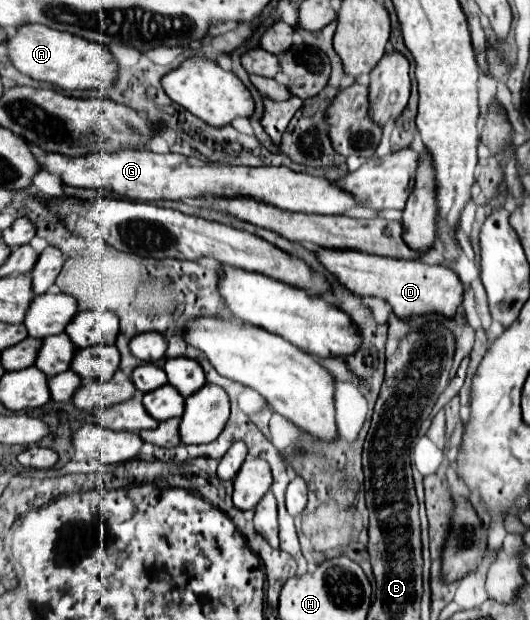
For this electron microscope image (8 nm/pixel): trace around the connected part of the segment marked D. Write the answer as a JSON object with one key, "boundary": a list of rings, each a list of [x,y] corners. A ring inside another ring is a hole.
{"boundary":[[[314,249],[318,263],[348,291],[358,297],[378,297],[390,303],[392,311],[400,319],[410,319],[416,315],[442,315],[444,319],[454,319],[460,313],[460,305],[466,295],[466,287],[458,273],[444,265],[428,265],[420,259],[400,261],[392,257],[368,255],[362,251],[348,249]]]}

